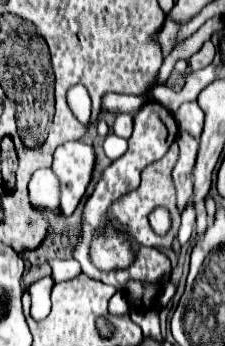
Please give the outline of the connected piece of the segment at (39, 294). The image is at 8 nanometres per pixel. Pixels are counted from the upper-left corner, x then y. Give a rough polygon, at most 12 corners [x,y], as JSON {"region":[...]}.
{"region":[[53,278],[33,282],[25,288],[31,294],[31,316],[46,318]]}

